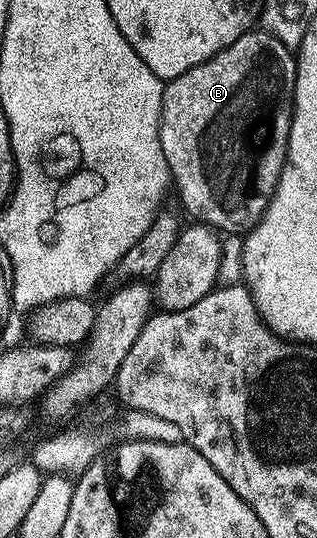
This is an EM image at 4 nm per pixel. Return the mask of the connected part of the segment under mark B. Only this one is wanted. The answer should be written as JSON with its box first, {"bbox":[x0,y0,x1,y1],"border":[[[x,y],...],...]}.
{"bbox":[159,29,296,233],"border":[[[262,29],[246,31],[233,45],[229,45],[221,53],[217,53],[209,61],[181,73],[181,77],[166,80],[163,89],[163,100],[159,110],[159,136],[161,149],[165,153],[165,161],[171,170],[171,181],[174,190],[179,190],[179,199],[183,207],[192,215],[192,220],[206,225],[219,233],[246,233],[258,223],[267,208],[267,203],[273,197],[275,187],[283,172],[283,162],[287,160],[287,142],[291,128],[291,112],[295,110],[295,64],[296,56],[292,48],[281,45],[277,37],[273,37]]]}

